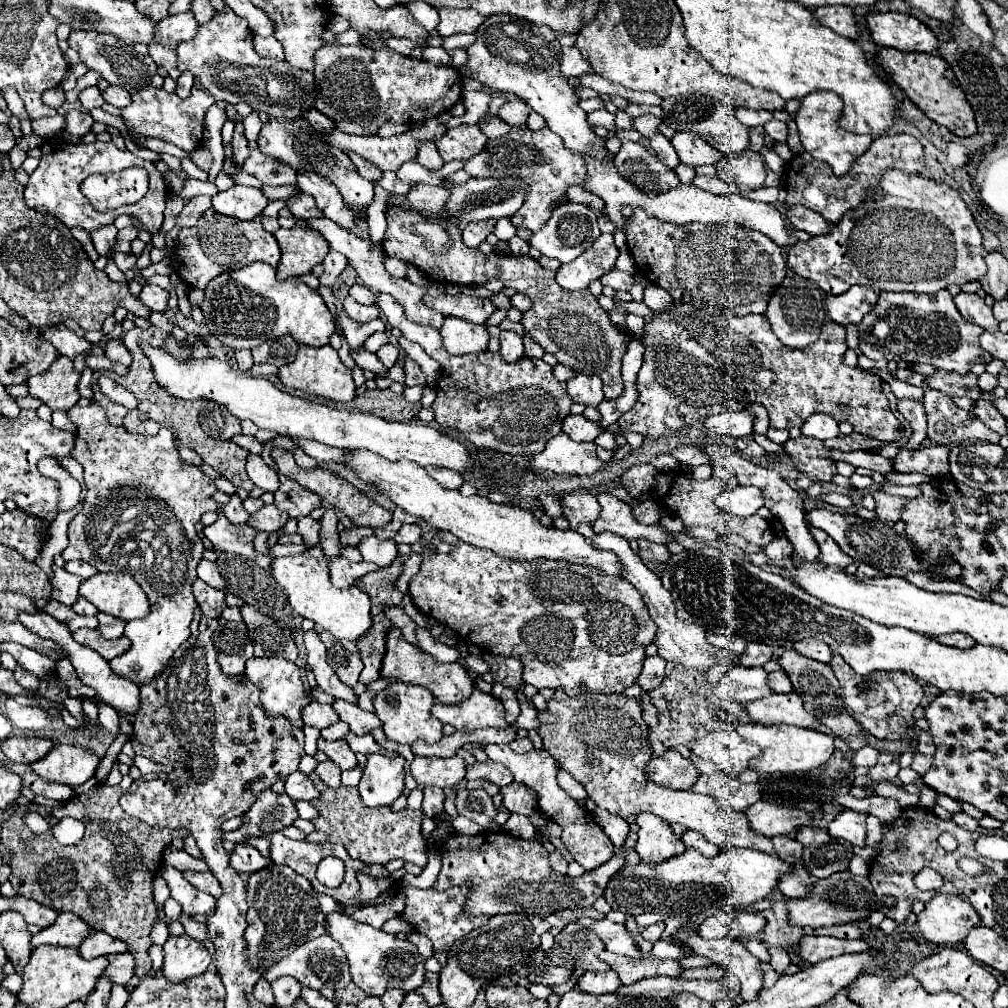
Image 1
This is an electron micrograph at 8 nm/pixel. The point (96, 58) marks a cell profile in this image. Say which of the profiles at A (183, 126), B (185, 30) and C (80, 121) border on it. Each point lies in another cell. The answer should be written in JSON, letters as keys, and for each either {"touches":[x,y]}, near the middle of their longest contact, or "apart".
{"A":{"touches":[140,89]},"B":{"touches":[153,60]},"C":"apart"}

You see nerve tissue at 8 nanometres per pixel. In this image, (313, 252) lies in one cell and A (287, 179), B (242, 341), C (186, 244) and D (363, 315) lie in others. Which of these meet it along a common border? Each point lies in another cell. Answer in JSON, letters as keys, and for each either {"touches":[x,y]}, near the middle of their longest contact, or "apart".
{"A":"apart","B":{"touches":[283,279]},"C":{"touches":[278,247]},"D":"apart"}

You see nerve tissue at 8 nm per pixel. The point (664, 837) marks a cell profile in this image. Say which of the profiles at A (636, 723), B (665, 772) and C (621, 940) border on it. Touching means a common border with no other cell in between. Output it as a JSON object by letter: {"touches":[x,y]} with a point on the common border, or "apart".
{"A":{"touches":[656,815]},"B":"apart","C":"apart"}

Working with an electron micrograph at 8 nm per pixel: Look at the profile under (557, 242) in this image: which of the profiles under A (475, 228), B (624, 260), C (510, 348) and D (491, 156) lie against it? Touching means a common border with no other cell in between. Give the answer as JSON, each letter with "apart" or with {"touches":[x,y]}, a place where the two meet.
{"A":"apart","B":"apart","C":"apart","D":{"touches":[547,221]}}

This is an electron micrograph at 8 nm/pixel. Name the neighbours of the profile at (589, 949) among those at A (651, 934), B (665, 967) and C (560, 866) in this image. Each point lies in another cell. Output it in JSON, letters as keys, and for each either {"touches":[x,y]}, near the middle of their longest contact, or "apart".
{"A":"apart","B":{"touches":[603,959]},"C":"apart"}

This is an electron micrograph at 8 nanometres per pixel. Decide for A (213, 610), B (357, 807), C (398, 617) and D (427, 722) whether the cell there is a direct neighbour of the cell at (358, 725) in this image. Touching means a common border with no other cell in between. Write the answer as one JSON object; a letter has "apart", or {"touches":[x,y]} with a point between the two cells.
{"A":"apart","B":"apart","C":"apart","D":{"touches":[378,719]}}

